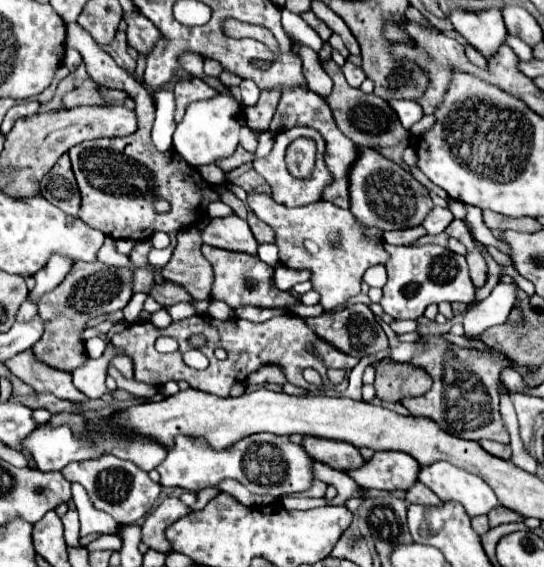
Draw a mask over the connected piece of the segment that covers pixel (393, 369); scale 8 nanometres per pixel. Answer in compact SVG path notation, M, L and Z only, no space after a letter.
M376 360L376 396L386 402L400 402L406 396L422 396L430 390L432 378L424 368L416 368L408 362L396 364L394 360Z

